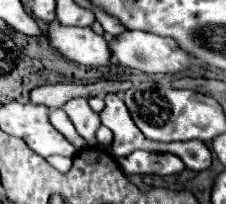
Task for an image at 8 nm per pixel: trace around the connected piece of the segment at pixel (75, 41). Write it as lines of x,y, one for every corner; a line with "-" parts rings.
48,22
46,38
64,58
84,66
104,66
110,62
108,42
96,34
90,26
62,26
60,22

